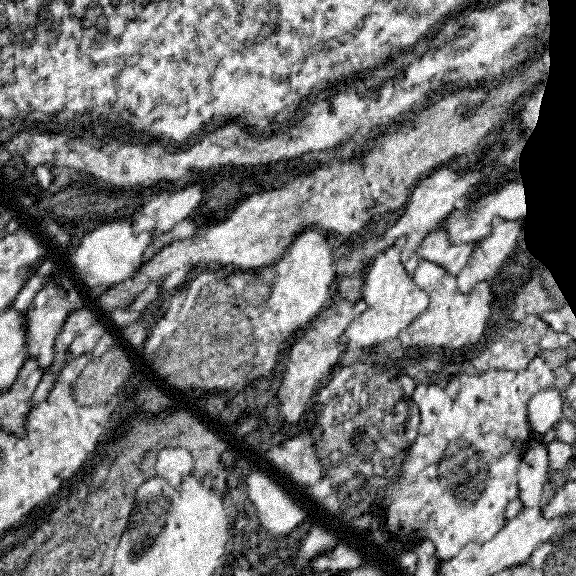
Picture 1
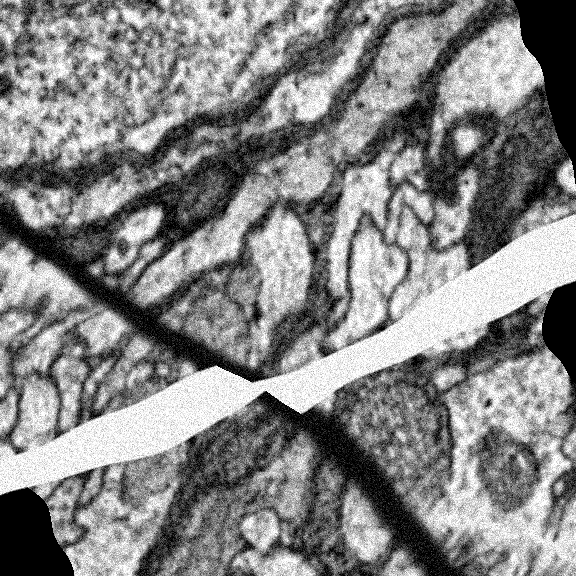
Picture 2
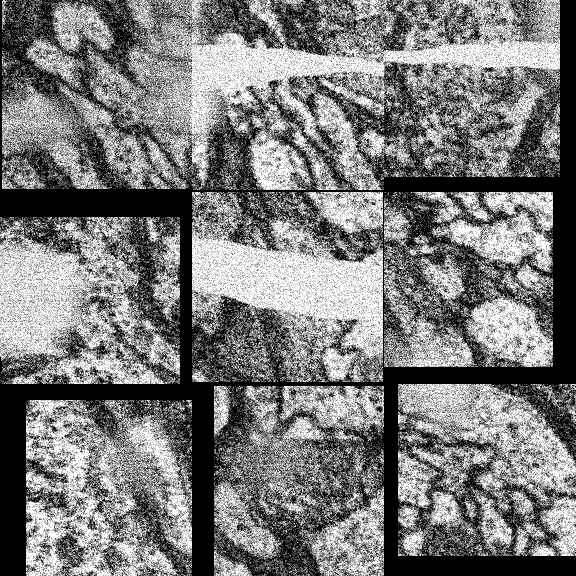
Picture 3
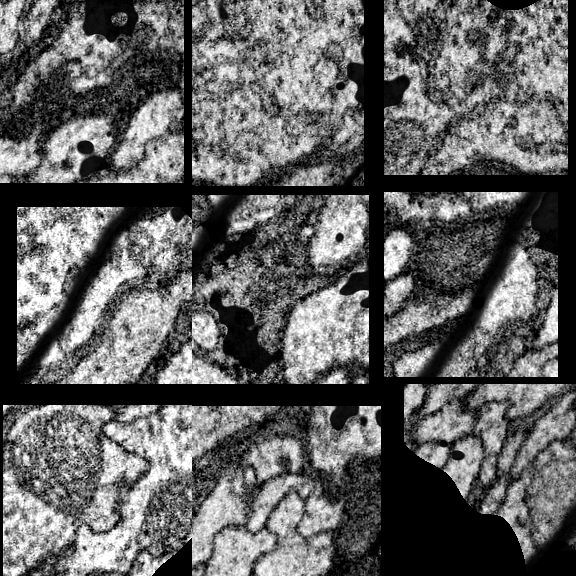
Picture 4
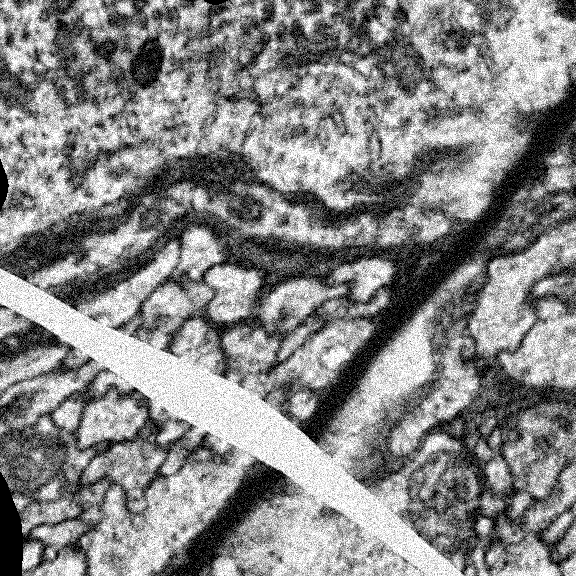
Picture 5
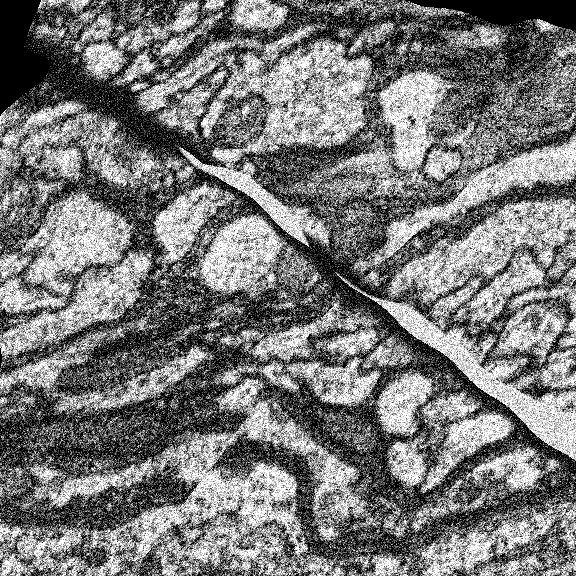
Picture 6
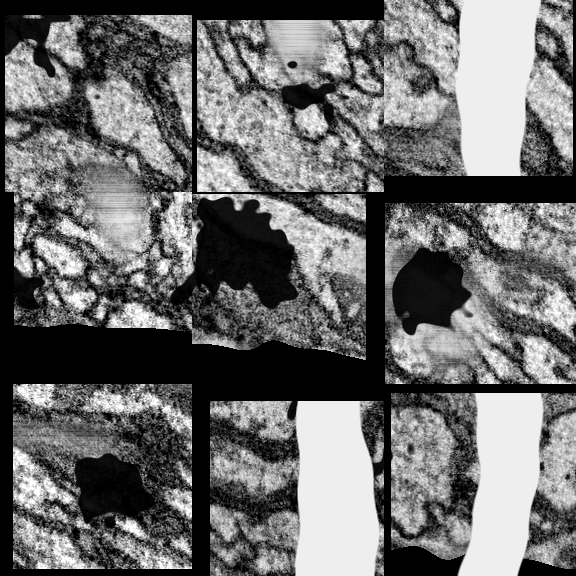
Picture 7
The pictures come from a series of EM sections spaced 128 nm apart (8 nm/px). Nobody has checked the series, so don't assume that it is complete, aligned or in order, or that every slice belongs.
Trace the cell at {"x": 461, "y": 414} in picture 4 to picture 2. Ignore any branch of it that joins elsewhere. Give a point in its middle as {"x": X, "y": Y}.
{"x": 41, "y": 352}

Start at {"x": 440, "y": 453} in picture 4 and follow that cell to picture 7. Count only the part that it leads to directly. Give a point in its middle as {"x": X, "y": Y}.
{"x": 364, "y": 80}

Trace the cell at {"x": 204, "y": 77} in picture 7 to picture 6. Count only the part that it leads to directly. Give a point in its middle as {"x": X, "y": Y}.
{"x": 542, "y": 223}

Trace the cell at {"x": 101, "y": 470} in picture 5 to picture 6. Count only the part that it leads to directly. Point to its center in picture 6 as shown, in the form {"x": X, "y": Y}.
{"x": 522, "y": 273}

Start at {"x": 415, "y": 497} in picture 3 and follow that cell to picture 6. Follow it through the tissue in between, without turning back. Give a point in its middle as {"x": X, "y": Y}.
{"x": 532, "y": 330}

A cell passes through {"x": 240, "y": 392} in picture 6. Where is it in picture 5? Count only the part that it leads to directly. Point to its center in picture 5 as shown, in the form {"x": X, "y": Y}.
{"x": 367, "y": 274}

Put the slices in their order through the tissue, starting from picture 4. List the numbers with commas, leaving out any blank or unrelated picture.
4, 2, 1, 3, 5, 6, 7

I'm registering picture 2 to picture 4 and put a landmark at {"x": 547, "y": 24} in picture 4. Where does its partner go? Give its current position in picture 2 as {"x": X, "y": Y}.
{"x": 51, "y": 18}

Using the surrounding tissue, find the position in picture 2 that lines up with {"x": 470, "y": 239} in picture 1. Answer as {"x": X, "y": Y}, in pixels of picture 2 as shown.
{"x": 442, "y": 174}

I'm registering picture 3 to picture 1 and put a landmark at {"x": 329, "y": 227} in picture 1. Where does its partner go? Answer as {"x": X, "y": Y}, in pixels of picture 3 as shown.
{"x": 455, "y": 305}

